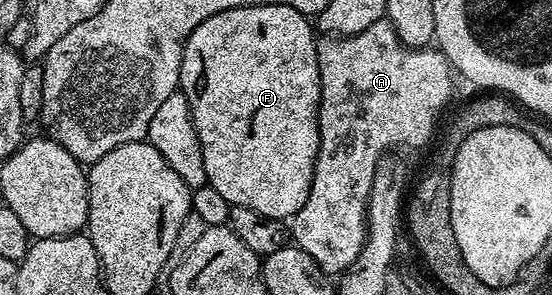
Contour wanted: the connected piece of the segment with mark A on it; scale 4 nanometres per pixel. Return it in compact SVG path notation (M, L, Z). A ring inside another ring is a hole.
M387 18L353 36L321 35L316 42L316 53L320 75L320 145L310 194L302 210L290 220L290 240L295 247L306 250L325 274L343 274L356 261L364 245L368 195L378 162L399 144L404 148L420 148L431 138L436 119L452 96L454 69L435 47L419 50L405 47Z

